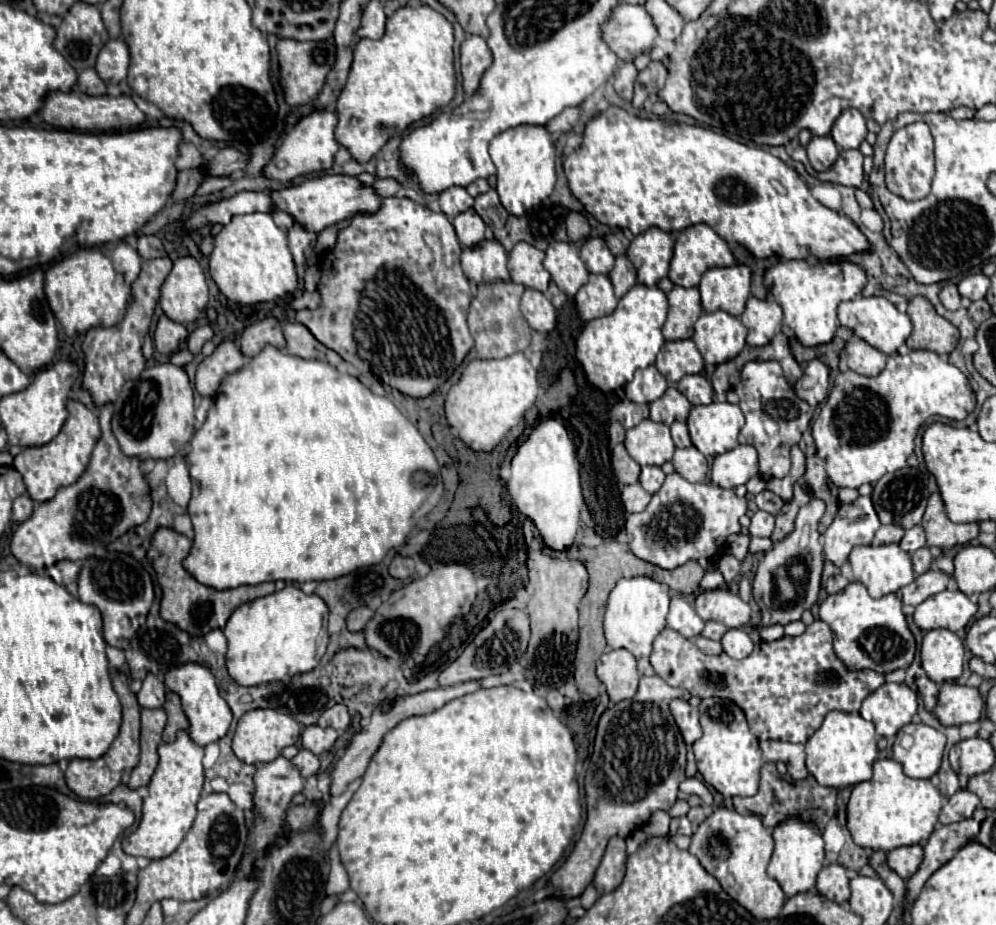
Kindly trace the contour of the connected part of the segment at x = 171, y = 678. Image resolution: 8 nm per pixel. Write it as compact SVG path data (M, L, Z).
M200 663L178 665L178 667L174 667L166 673L164 683L170 691L180 695L182 709L184 709L188 721L190 721L190 737L198 745L208 745L208 743L218 741L226 735L226 731L232 723L232 711L230 711L228 703L220 697L218 687L216 687L216 679L214 679L214 675L208 667L204 667Z

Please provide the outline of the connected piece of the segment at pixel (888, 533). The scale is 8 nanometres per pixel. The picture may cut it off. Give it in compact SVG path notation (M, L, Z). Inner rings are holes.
M882 525L872 541L872 545L888 545L888 543L900 543L904 535L904 529L900 525Z

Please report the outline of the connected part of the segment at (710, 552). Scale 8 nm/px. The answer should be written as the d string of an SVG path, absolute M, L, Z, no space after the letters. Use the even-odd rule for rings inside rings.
M672 473L666 477L662 489L652 495L652 501L642 513L628 515L626 519L628 545L638 559L658 565L662 569L676 569L680 565L686 565L688 561L698 561L704 569L708 569L714 557L718 557L724 551L726 539L734 533L740 533L742 529L740 517L746 515L746 511L748 511L748 501L736 497L732 489L722 489L714 483L690 483L678 473Z

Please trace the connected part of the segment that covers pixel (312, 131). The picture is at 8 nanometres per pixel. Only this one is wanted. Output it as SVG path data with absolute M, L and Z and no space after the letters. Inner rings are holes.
M314 109L312 113L300 117L294 125L290 125L286 129L286 137L282 139L280 149L276 151L272 163L264 169L266 177L288 183L298 175L306 175L306 173L312 173L312 171L328 171L332 167L334 155L340 147L336 137L334 137L336 123L338 123L336 111L328 111L328 109ZM280 161L284 165L278 165Z

